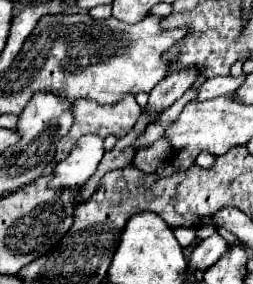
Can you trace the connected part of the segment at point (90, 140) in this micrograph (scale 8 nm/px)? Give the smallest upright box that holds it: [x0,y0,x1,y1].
[50,134,104,188]

